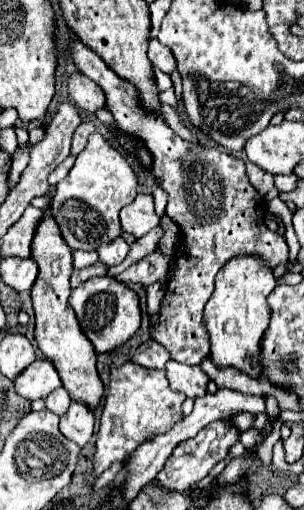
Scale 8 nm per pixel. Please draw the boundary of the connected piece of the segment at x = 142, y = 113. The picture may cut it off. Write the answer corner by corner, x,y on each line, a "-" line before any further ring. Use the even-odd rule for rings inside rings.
74,36
72,58
76,68
104,90
106,104
114,114
118,128
130,138
140,140
140,144
144,144
144,148
150,152
150,174
168,194
166,214
178,224
182,238
178,252
174,254
174,274
166,284
166,294
160,304
158,324
150,330
150,336
172,354
172,360
198,366
210,354
210,336
204,324
204,304
214,292
214,278
218,270
228,260
244,254
242,234
246,234
246,254
260,256
270,270
288,262
286,240
266,228
266,202
248,182
244,162
240,158
216,148
202,148
200,144
182,140
170,130
158,112
142,106
138,88
132,82
116,76
104,64
104,60
100,60

